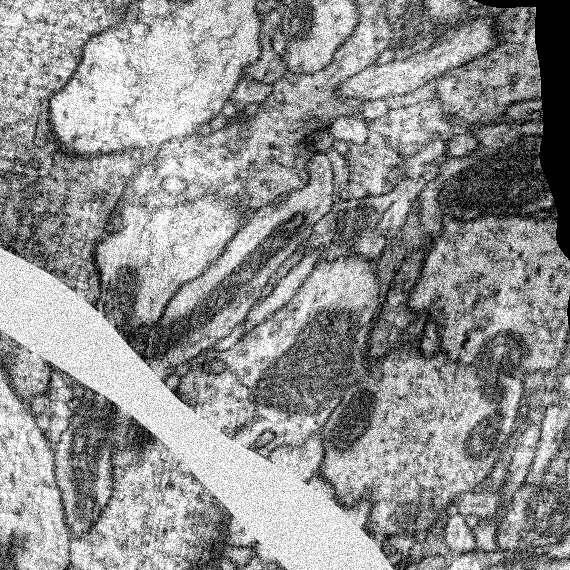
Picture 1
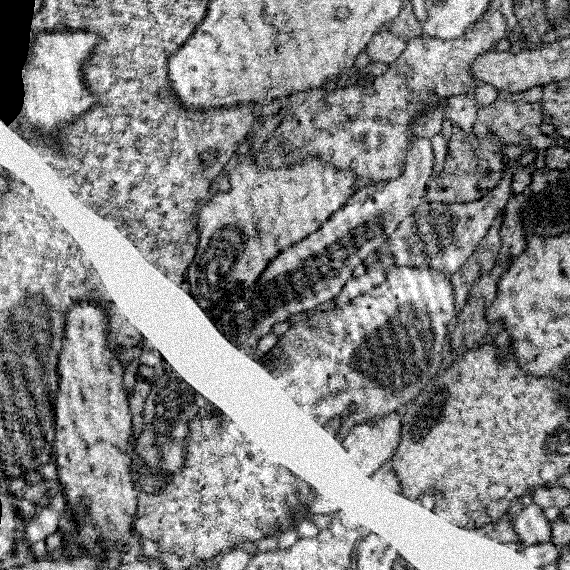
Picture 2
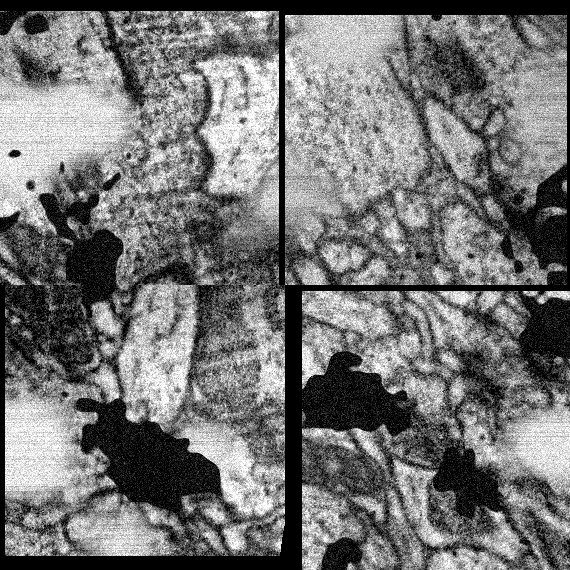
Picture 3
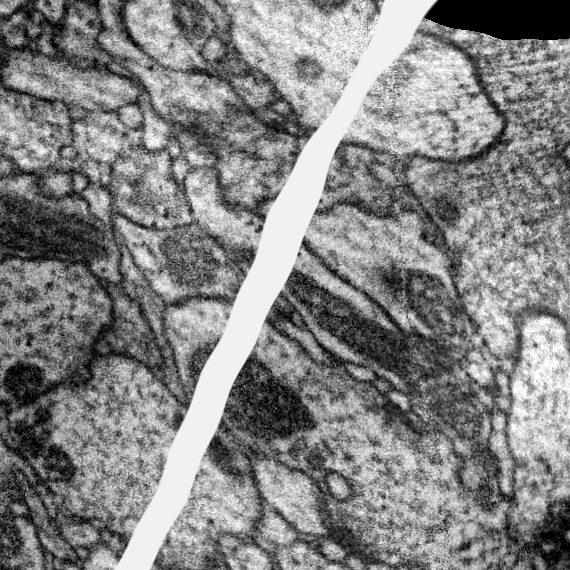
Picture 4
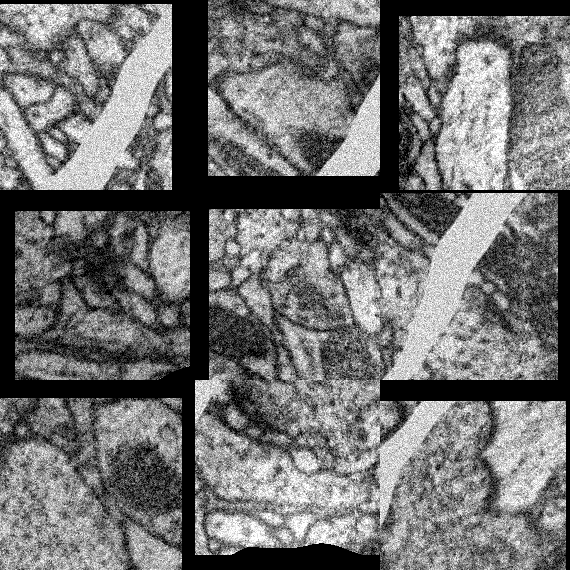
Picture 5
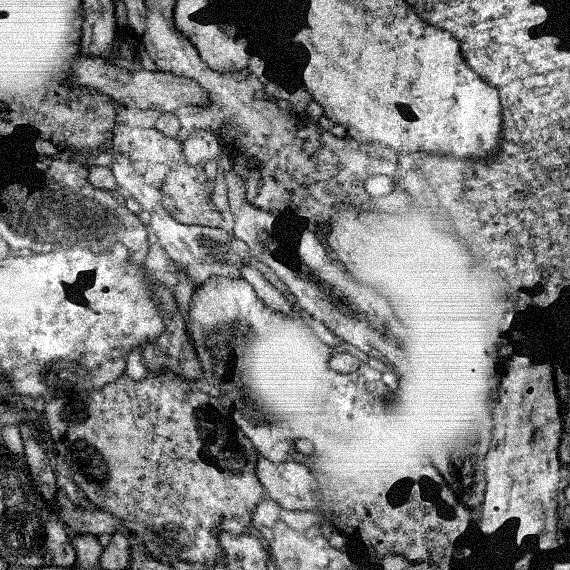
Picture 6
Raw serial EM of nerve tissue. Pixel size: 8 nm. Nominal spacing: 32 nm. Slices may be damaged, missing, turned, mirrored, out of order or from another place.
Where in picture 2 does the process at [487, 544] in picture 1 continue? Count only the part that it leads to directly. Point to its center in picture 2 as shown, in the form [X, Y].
[563, 527]

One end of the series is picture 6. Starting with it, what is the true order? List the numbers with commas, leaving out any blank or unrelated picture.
6, 1, 2, 4, 5, 3

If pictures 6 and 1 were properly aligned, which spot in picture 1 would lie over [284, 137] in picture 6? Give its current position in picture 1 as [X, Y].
[261, 134]

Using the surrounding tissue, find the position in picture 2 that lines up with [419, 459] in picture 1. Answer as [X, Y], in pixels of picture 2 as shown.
[491, 459]

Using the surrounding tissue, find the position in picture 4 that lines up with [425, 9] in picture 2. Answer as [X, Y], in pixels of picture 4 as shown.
[207, 47]

